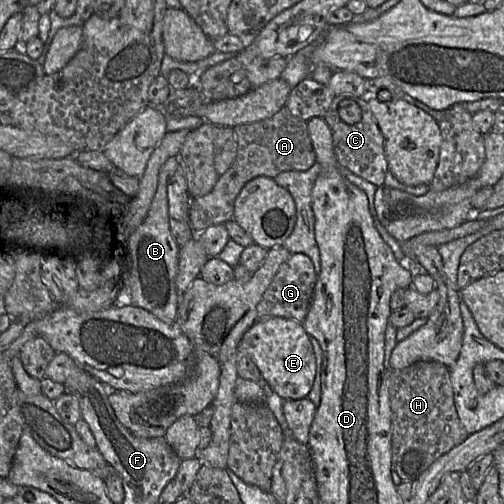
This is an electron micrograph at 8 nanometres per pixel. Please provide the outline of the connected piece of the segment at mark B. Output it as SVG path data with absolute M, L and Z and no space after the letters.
M179 156L170 157L161 167L157 190L144 221L128 239L128 299L121 303L142 308L166 323L175 323L181 297L176 287L180 247L169 225L167 187L170 176L179 165Z

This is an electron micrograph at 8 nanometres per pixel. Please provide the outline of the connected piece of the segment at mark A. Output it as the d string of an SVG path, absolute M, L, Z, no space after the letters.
M283 107L272 117L233 128L238 143L237 156L230 168L218 177L212 191L190 200L189 219L197 234L208 227L233 220L234 203L243 186L250 180L267 176L275 178L284 171L306 171L316 162L307 122L293 116Z

